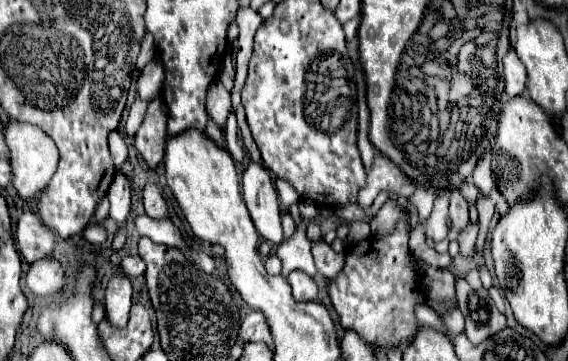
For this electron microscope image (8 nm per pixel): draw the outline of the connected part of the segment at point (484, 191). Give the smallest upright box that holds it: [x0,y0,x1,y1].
[473,150,495,196]

